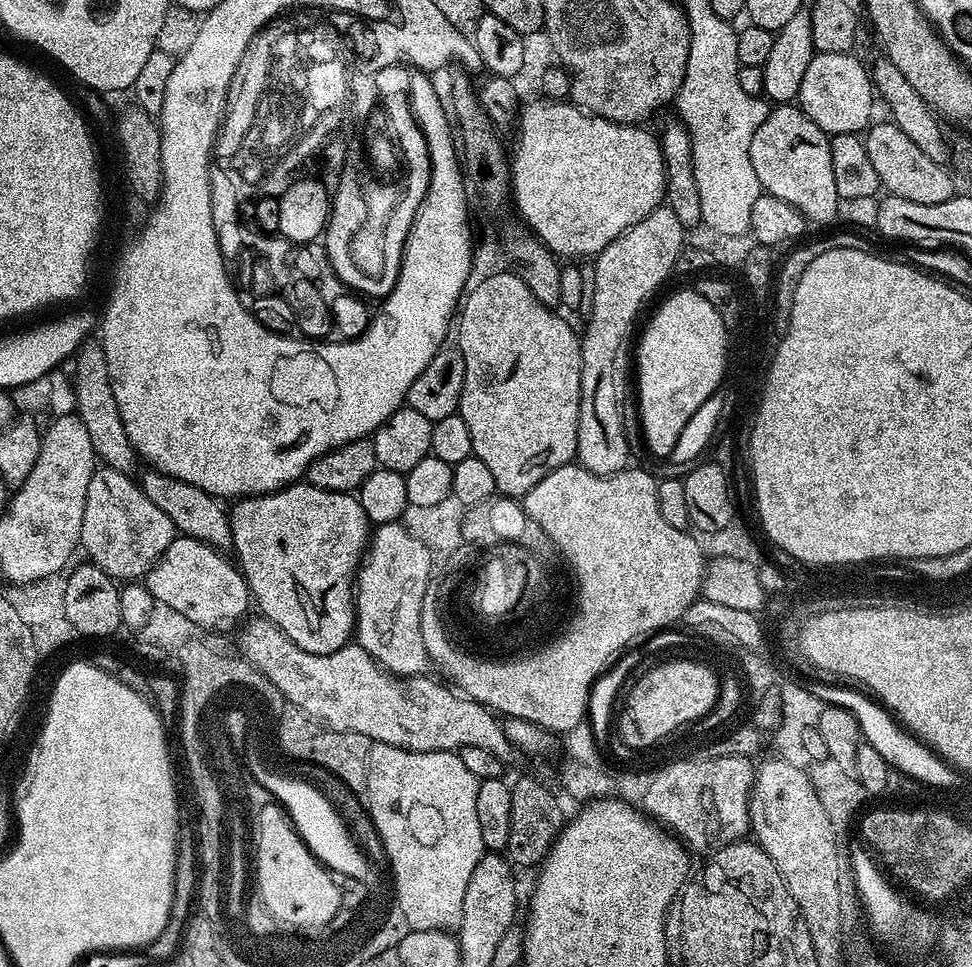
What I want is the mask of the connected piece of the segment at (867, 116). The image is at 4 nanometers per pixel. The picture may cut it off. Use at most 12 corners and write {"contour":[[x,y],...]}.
{"contour":[[817,52],[800,111],[829,137],[873,123],[869,69]]}

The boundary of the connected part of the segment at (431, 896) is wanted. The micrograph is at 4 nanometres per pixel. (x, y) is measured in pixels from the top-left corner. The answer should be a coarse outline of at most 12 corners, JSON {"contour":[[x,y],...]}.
{"contour":[[373,743],[362,787],[411,931],[486,855],[456,752]]}

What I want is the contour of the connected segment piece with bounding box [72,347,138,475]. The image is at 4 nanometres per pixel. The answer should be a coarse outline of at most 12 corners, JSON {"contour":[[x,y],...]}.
{"contour":[[104,348],[75,355],[75,413],[97,459],[131,475],[138,457]]}

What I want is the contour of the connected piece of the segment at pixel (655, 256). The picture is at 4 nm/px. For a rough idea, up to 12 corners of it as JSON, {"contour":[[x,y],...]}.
{"contour":[[655,208],[594,258],[576,460],[629,467],[616,359],[686,229]]}

